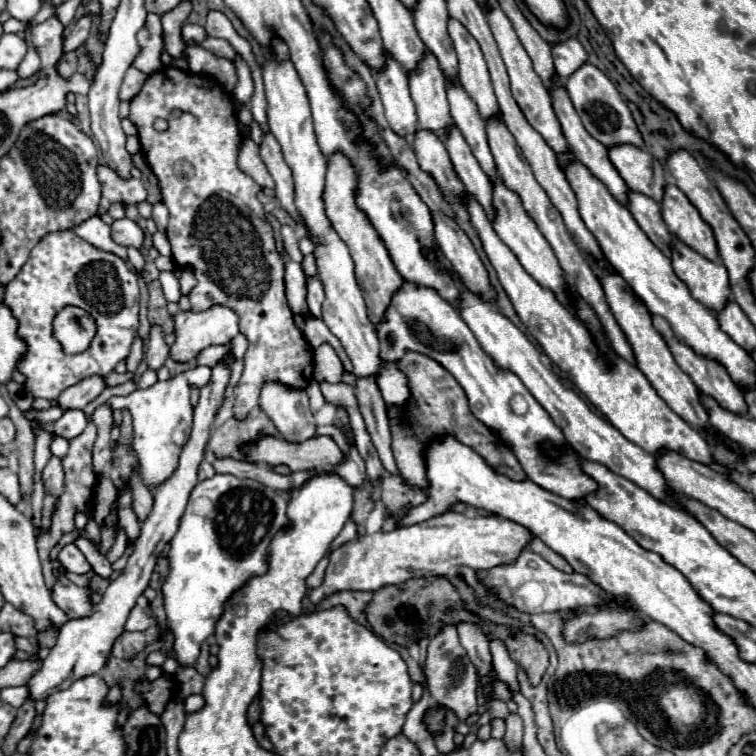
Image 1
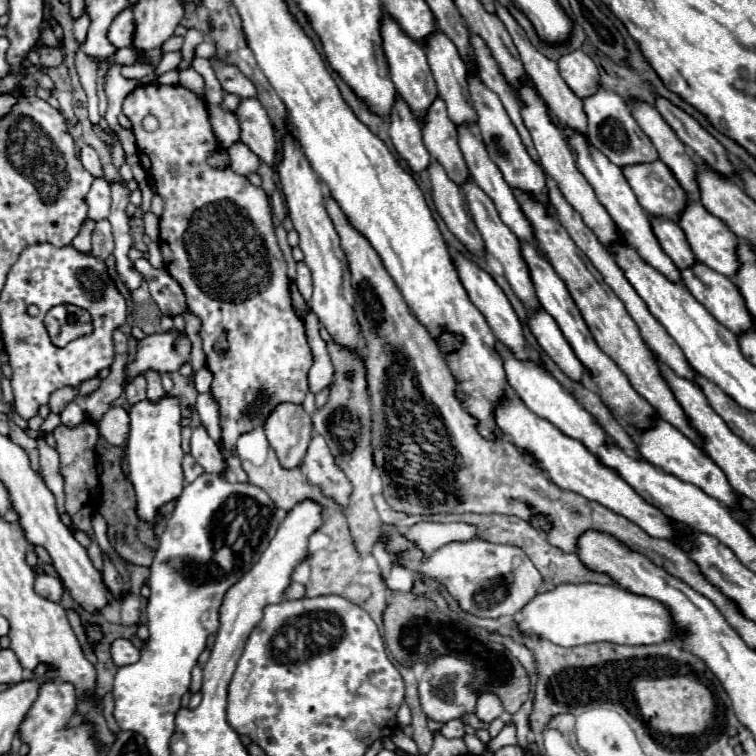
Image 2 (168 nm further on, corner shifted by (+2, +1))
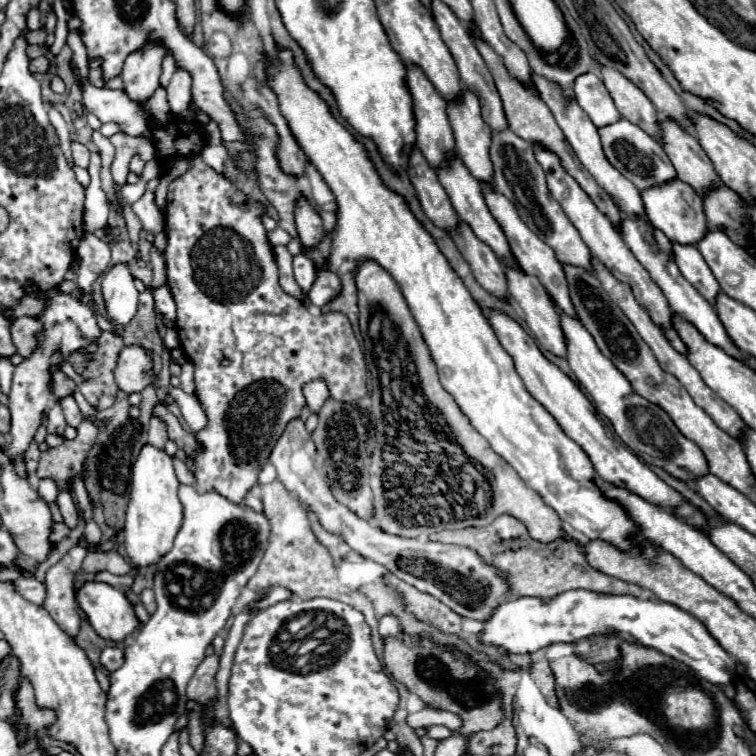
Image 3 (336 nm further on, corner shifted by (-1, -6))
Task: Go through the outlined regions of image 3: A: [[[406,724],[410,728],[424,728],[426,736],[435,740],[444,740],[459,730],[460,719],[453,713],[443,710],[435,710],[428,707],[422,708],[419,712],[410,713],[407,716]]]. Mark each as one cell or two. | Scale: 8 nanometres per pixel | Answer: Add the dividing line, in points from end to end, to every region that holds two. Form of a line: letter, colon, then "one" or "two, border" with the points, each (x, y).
A: two, border (423, 727), (440, 724), (454, 731)

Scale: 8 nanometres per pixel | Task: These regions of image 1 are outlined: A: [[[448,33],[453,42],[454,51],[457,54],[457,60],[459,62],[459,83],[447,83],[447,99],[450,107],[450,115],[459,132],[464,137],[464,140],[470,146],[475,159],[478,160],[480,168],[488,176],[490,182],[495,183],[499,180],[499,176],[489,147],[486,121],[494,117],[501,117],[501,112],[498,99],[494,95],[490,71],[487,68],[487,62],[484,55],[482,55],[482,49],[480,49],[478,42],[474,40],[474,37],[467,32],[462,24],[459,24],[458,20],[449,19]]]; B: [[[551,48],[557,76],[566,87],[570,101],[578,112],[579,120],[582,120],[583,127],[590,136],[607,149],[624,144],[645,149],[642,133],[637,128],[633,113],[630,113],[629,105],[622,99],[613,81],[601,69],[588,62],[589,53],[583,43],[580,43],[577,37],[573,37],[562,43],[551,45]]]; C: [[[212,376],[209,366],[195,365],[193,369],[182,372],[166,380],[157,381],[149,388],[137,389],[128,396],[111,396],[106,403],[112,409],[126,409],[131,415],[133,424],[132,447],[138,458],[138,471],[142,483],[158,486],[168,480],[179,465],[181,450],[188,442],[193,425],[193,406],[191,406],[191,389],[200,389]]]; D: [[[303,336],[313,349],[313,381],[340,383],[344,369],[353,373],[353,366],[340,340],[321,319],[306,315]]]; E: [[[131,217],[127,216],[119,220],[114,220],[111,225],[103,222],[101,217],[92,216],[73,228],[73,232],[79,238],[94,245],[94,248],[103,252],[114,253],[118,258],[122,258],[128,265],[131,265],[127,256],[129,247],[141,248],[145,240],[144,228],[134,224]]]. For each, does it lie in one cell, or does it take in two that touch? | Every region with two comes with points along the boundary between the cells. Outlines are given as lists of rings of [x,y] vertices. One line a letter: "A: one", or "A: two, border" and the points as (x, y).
A: two, border (459, 82), (475, 104), (477, 112), (485, 121)
B: two, border (588, 62), (581, 64), (562, 82)
C: one
D: two, border (314, 349), (321, 342), (327, 343), (335, 351), (345, 368)
E: two, border (110, 225), (110, 236), (126, 249)

